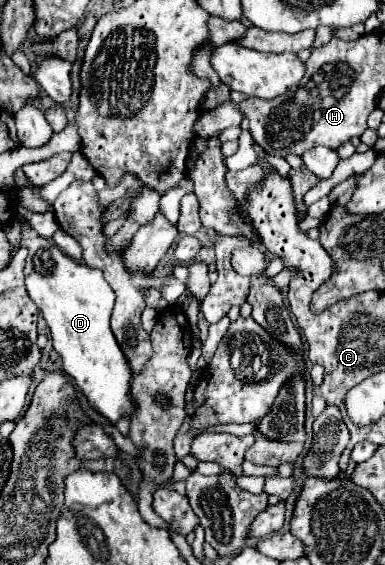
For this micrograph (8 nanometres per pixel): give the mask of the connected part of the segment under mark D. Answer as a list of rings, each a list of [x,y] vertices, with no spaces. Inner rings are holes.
[[[53,248],[53,254],[39,254],[37,258],[35,256],[37,254],[33,254],[33,272],[25,274],[25,286],[51,330],[51,342],[63,360],[63,370],[87,396],[89,404],[113,424],[121,416],[131,416],[131,372],[109,328],[109,318],[115,302],[113,290],[109,288],[101,272],[69,258],[59,248]]]

